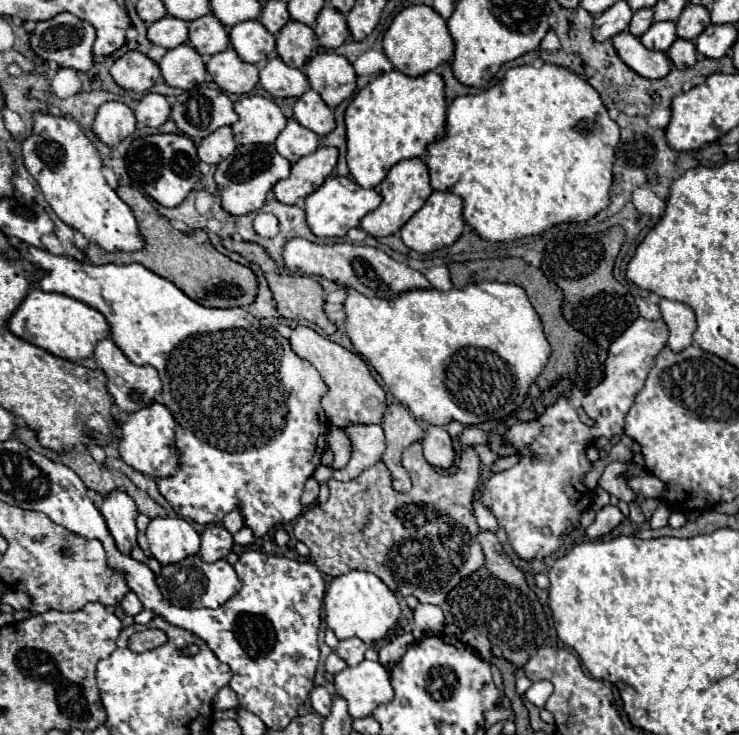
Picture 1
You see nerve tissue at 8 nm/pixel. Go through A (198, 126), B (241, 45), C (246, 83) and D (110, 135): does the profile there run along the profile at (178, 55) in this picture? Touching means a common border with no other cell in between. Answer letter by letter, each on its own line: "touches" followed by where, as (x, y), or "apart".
A: touches (194, 87)
B: apart
C: touches (206, 68)
D: apart

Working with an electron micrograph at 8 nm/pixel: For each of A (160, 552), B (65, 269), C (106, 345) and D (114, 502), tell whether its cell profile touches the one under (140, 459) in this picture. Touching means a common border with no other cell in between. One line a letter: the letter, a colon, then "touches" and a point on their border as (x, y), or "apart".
A: apart
B: touches (174, 439)
C: touches (143, 406)
D: apart

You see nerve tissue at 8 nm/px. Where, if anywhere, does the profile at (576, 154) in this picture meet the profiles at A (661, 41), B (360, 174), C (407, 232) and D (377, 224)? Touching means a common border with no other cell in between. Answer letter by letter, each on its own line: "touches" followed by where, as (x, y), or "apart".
A: apart
B: touches (445, 132)
C: touches (458, 196)
D: touches (428, 172)

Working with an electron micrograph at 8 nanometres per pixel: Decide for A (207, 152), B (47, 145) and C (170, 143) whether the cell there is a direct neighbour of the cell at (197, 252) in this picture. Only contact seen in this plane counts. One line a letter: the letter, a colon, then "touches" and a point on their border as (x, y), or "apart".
A: apart
B: touches (136, 224)
C: touches (143, 193)

